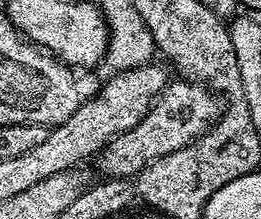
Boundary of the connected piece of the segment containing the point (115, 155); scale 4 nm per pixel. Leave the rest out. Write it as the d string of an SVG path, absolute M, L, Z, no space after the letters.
M183 78L173 79L162 90L162 94L152 103L152 109L130 130L118 134L95 157L97 164L108 178L132 178L166 154L174 154L187 144L193 144L200 136L205 136L209 128L220 118L222 100L211 88L194 84Z

